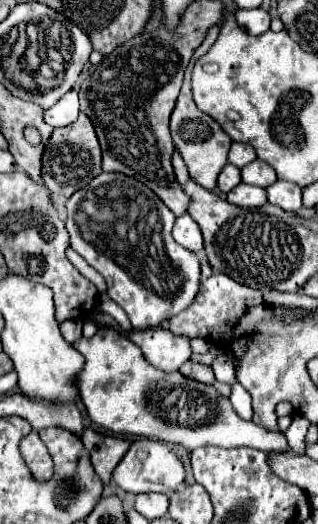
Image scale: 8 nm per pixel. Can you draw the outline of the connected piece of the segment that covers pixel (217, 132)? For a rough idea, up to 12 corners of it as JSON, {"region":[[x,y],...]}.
{"region":[[214,45],[194,51],[170,117],[170,135],[190,179],[212,191],[232,139],[190,97],[194,63]]}

